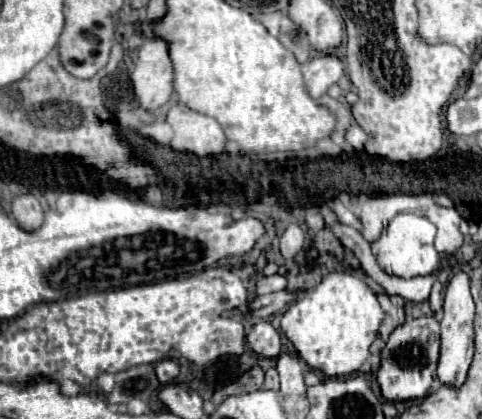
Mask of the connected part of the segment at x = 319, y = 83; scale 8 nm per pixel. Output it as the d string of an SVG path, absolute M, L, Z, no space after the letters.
M326 54L320 58L312 58L308 64L304 64L302 74L308 94L312 98L320 98L328 92L332 84L336 84L342 78L344 64L336 56Z

